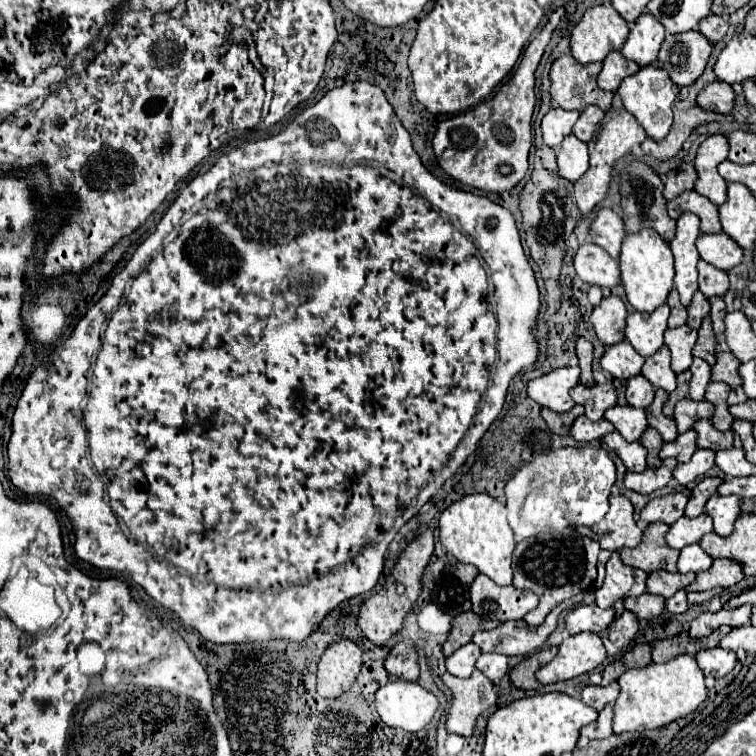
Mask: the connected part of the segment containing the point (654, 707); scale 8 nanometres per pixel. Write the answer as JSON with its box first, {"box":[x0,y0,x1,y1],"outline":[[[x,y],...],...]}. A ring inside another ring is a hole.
{"box":[613,655,705,731],"outline":[[[679,655],[671,663],[663,665],[647,665],[641,669],[629,669],[619,679],[621,695],[615,701],[615,717],[613,717],[613,731],[647,731],[663,727],[679,717],[693,713],[705,699],[705,675],[691,655]]]}

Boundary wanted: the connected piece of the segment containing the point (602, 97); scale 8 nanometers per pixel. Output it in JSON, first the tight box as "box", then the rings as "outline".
{"box":[551,53,613,111],"outline":[[[571,53],[559,57],[551,67],[551,95],[563,109],[583,111],[587,105],[597,105],[603,111],[611,109],[613,93],[599,89],[597,75],[601,63],[579,65]]]}

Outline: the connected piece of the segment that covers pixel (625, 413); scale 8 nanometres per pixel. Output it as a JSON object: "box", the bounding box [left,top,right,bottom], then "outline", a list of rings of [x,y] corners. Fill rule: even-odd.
{"box":[605,405,647,441],"outline":[[[615,405],[613,409],[607,409],[605,419],[615,425],[615,429],[627,439],[627,441],[639,441],[639,437],[647,429],[647,417],[643,409],[635,409],[631,405]]]}

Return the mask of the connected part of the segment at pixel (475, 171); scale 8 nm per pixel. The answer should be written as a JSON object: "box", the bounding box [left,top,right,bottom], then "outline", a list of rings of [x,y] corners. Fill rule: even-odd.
{"box":[433,7,565,193],"outline":[[[563,7],[551,13],[547,25],[525,49],[523,61],[515,71],[515,75],[491,99],[487,99],[485,103],[479,103],[477,107],[461,115],[455,115],[439,123],[433,139],[433,149],[439,159],[439,165],[453,179],[481,191],[503,193],[503,191],[511,191],[525,177],[529,169],[527,157],[533,145],[531,123],[533,123],[533,111],[537,103],[535,69],[549,45],[551,33],[555,31],[563,15],[565,15]]]}

